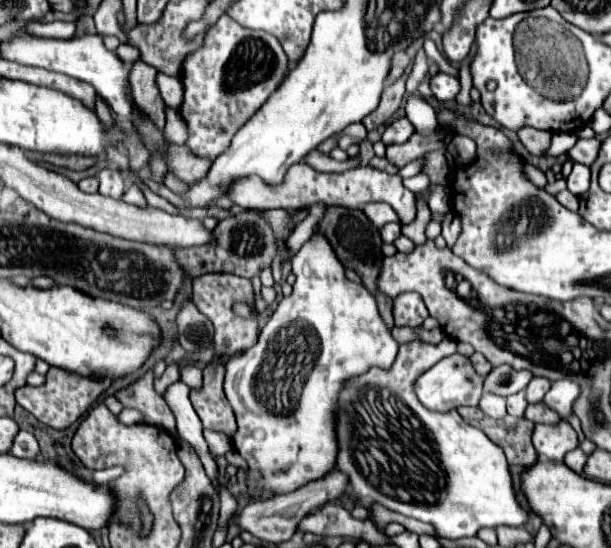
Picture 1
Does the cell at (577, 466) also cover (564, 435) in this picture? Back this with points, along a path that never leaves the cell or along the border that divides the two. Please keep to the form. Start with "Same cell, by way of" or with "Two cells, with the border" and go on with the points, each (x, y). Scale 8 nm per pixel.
Two cells, with the border (563, 460), (565, 458), (565, 455), (569, 451), (575, 449), (575, 447), (578, 447), (579, 444)

